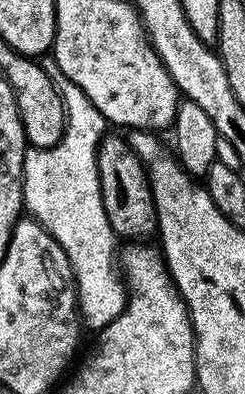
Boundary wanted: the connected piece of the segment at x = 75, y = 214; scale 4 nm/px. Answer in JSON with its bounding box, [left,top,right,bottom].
[23,56,127,331]

